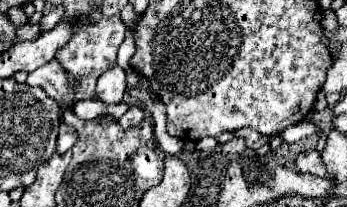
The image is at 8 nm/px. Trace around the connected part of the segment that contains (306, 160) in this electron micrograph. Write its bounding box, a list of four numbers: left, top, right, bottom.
[296,149,328,177]

